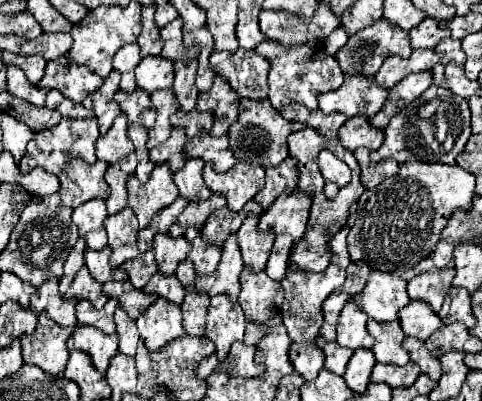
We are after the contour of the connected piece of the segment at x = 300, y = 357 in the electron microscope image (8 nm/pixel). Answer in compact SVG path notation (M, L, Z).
M345 225L337 237L333 237L331 241L331 263L323 273L305 273L301 269L289 269L287 275L281 281L281 287L285 289L285 299L281 305L281 317L283 317L283 325L287 327L287 333L291 337L291 349L289 349L289 359L291 365L295 367L295 371L305 379L305 381L313 381L319 371L323 369L323 357L321 357L321 349L317 349L317 345L313 345L315 337L319 335L319 327L323 323L323 313L321 313L321 303L337 289L341 287L341 283L345 281L345 269L351 263L349 259L349 251L347 251L347 233L349 227Z

